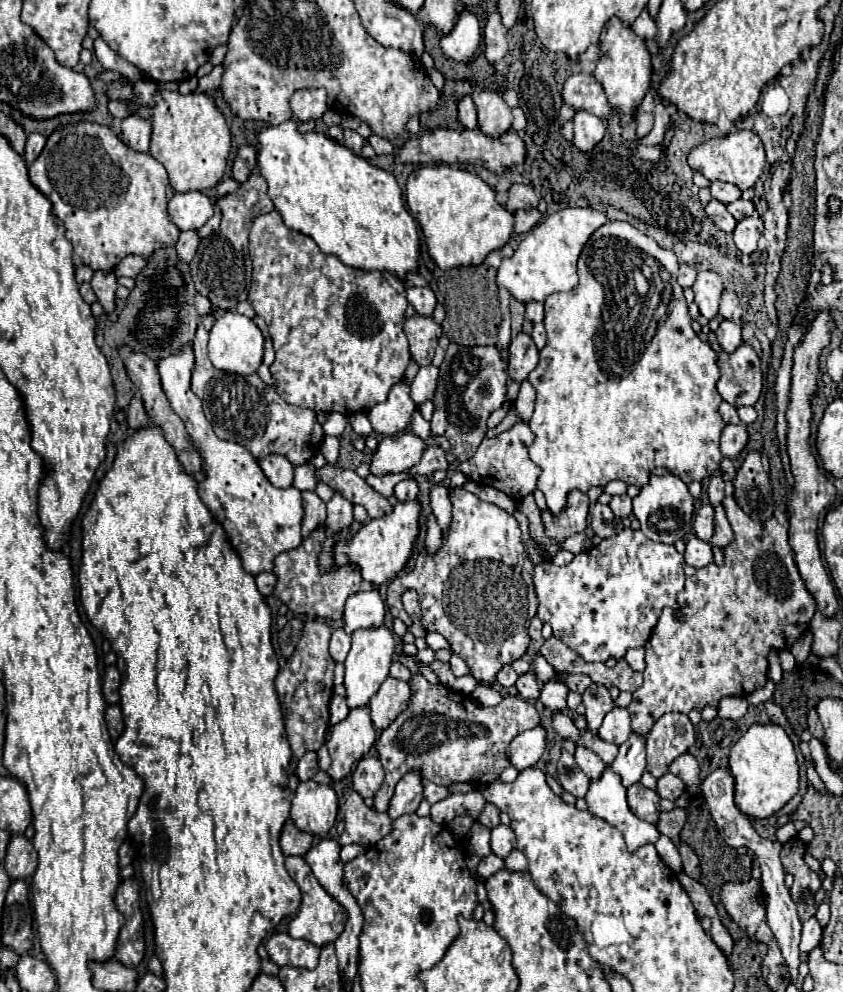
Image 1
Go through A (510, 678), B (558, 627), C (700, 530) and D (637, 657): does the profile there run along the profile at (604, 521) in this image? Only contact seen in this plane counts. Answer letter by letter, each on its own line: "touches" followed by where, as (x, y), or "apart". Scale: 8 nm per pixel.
A: apart
B: touches (614, 534)
C: apart
D: apart

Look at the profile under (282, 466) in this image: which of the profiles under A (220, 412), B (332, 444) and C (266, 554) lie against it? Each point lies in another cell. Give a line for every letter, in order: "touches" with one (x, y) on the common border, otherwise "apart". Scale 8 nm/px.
A: touches (282, 455)
B: apart
C: touches (269, 480)

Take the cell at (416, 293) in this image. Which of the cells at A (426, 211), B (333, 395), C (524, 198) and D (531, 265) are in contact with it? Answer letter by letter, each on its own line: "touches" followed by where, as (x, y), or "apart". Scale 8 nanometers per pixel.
A: apart
B: touches (406, 296)
C: apart
D: apart

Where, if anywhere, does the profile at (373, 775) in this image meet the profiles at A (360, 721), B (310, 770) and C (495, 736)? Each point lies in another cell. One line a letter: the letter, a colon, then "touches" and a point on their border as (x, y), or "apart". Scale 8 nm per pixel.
A: touches (357, 762)
B: apart
C: touches (383, 770)

